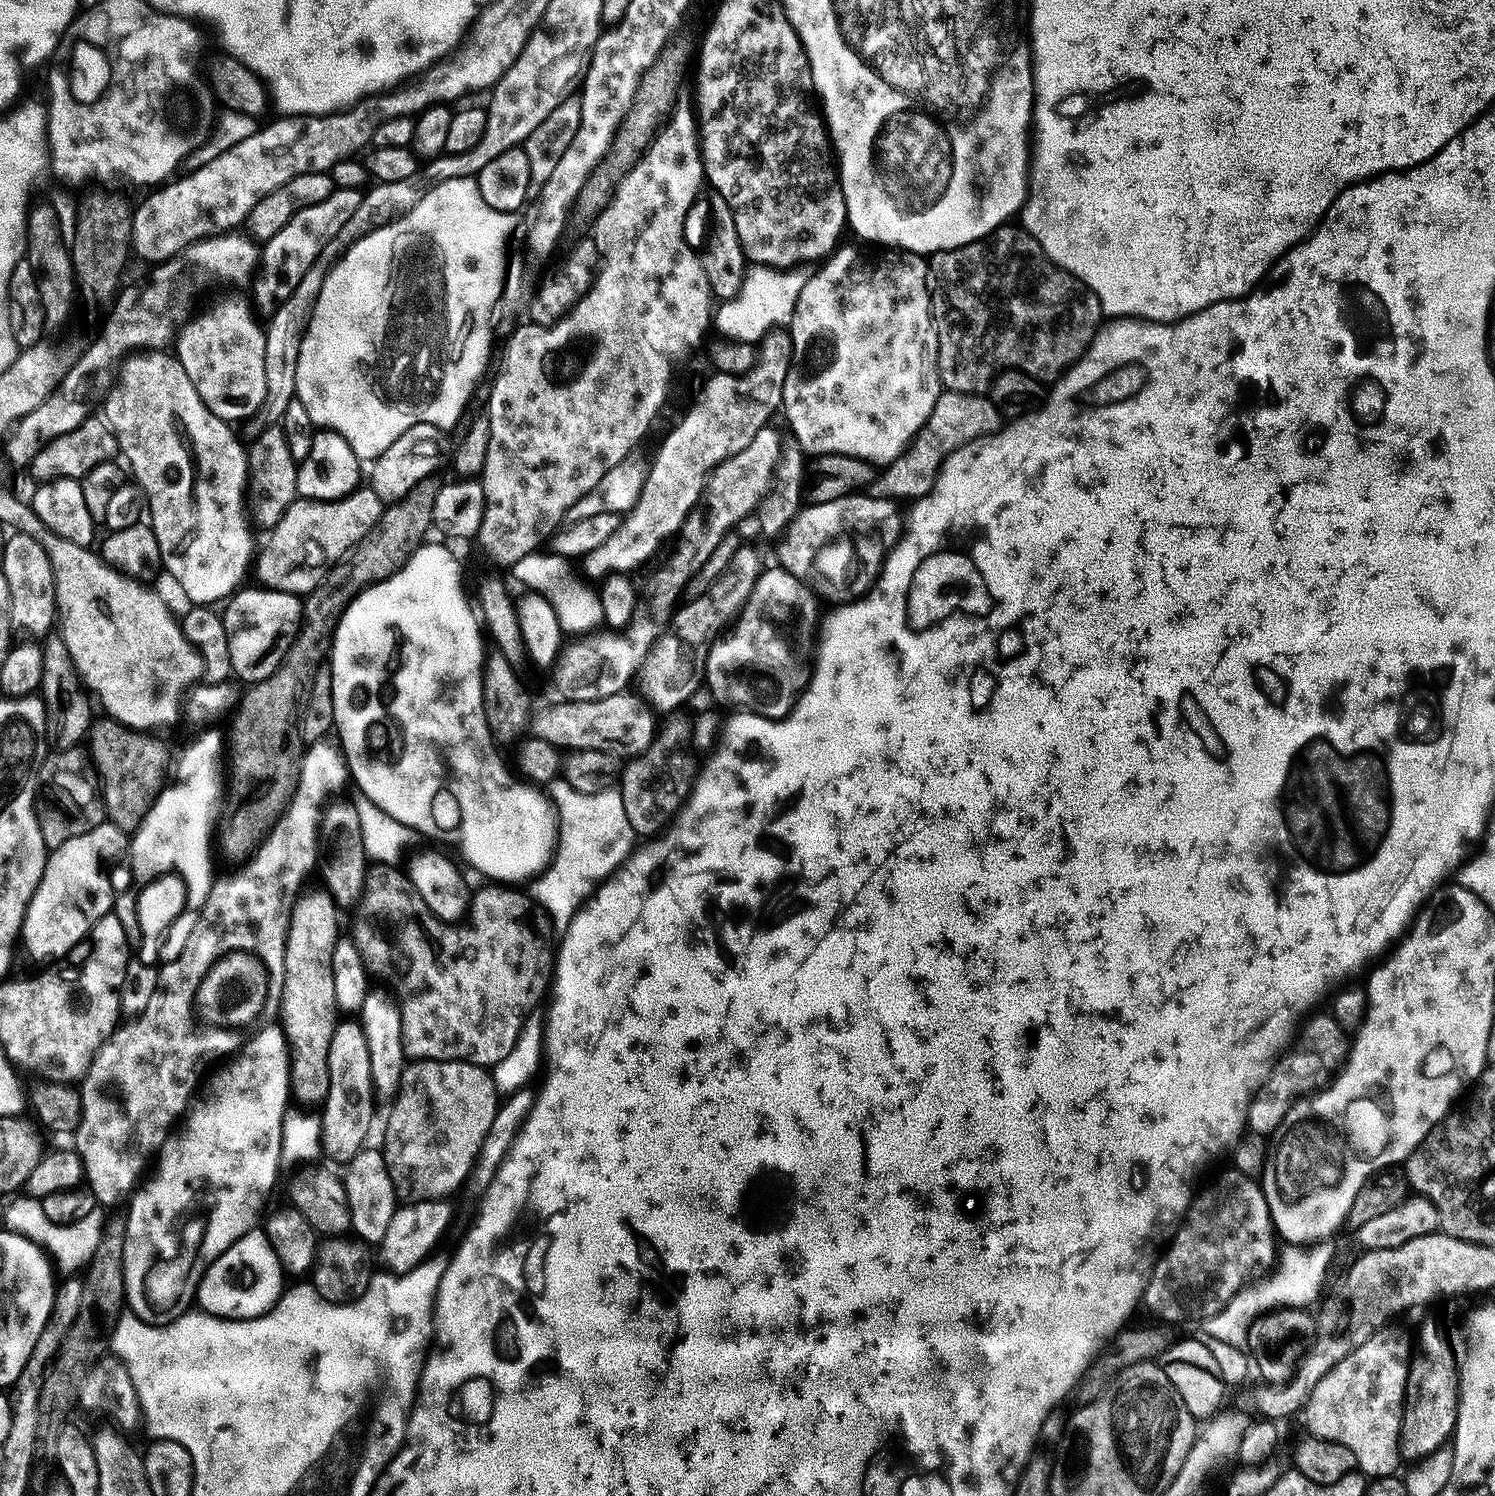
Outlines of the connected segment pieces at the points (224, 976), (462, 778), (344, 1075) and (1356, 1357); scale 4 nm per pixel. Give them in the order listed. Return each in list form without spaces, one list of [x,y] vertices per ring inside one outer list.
[[[230,952],[214,966],[196,991],[196,1008],[206,1019],[216,1024],[236,1030],[239,1024],[248,1024],[259,1014],[264,1004],[264,990],[269,988],[268,973],[263,964],[250,952]]]
[[[429,542],[423,543],[419,548],[415,548],[412,555],[408,557],[408,561],[400,567],[398,571],[390,578],[385,580],[379,580],[377,584],[369,584],[360,589],[351,600],[347,601],[343,605],[342,611],[339,613],[340,621],[335,621],[334,631],[330,636],[330,647],[326,652],[326,667],[332,674],[332,722],[334,725],[334,733],[336,732],[335,739],[338,741],[338,747],[341,752],[344,753],[344,760],[348,764],[348,775],[350,777],[351,783],[357,784],[358,792],[365,795],[366,798],[372,803],[376,803],[382,811],[385,811],[391,818],[397,819],[398,822],[404,823],[408,828],[411,828],[413,833],[419,834],[420,832],[424,836],[432,836],[436,832],[436,828],[444,836],[452,836],[460,828],[460,852],[477,868],[478,871],[482,872],[486,876],[490,876],[491,881],[494,882],[508,882],[504,880],[518,880],[524,876],[531,877],[534,873],[537,873],[546,862],[546,854],[544,858],[544,836],[549,836],[553,833],[553,825],[547,824],[544,821],[544,810],[546,808],[545,804],[542,802],[542,796],[540,794],[541,789],[539,787],[533,786],[528,782],[521,782],[522,784],[512,784],[509,787],[500,784],[498,777],[494,776],[498,772],[498,760],[494,756],[493,750],[490,748],[492,746],[491,733],[488,730],[488,724],[485,722],[485,718],[482,715],[484,711],[484,662],[486,659],[486,651],[484,652],[484,640],[486,644],[486,636],[482,631],[481,621],[478,619],[477,613],[474,611],[473,601],[464,593],[464,588],[460,583],[463,582],[464,576],[460,573],[460,560],[447,548],[444,544],[428,544]]]
[[[344,1018],[337,1023],[330,1038],[328,1054],[328,1097],[322,1101],[324,1112],[319,1113],[321,1147],[325,1157],[337,1160],[340,1166],[365,1147],[368,1131],[372,1128],[372,1100],[374,1089],[370,1074],[370,1050],[359,1019]]]
[[[1385,1326],[1374,1333],[1362,1346],[1358,1346],[1342,1362],[1338,1362],[1314,1386],[1306,1405],[1308,1412],[1307,1431],[1313,1436],[1338,1442],[1346,1446],[1356,1459],[1356,1467],[1369,1478],[1378,1476],[1391,1476],[1397,1471],[1396,1467],[1402,1464],[1399,1454],[1399,1428],[1403,1420],[1405,1392],[1407,1390],[1407,1376],[1410,1367],[1408,1344],[1396,1332],[1391,1332],[1391,1327]]]

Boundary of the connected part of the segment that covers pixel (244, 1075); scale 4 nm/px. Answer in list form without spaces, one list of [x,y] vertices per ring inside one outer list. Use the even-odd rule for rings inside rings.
[[[276,1022],[266,1025],[249,1040],[247,1037],[234,1058],[224,1063],[215,1069],[217,1072],[212,1077],[207,1077],[208,1085],[206,1080],[204,1093],[203,1088],[199,1093],[200,1101],[198,1096],[187,1109],[182,1126],[164,1139],[164,1145],[154,1160],[156,1177],[145,1179],[131,1193],[127,1205],[124,1294],[132,1313],[149,1324],[171,1322],[189,1311],[196,1287],[208,1266],[230,1245],[238,1242],[238,1238],[257,1227],[256,1219],[276,1184],[276,1171],[282,1168],[280,1147],[284,1115],[290,1108],[288,1100],[292,1082],[292,1072],[288,1069],[288,1043],[283,1028]]]

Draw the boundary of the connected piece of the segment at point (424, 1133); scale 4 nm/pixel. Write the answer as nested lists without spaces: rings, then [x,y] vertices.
[[[413,1060],[405,1063],[404,1073],[388,1121],[384,1124],[384,1144],[382,1151],[390,1182],[394,1182],[397,1201],[404,1204],[417,1204],[423,1200],[443,1200],[451,1197],[451,1192],[473,1171],[480,1159],[482,1142],[494,1122],[498,1095],[493,1073],[476,1064],[464,1060]]]

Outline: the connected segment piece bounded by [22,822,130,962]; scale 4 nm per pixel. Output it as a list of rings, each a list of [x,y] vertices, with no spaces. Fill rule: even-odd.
[[[97,822],[89,827],[87,832],[78,834],[66,842],[62,842],[48,853],[48,861],[44,867],[42,878],[34,890],[34,894],[28,903],[28,909],[24,915],[24,927],[22,929],[22,944],[29,948],[36,956],[48,960],[44,962],[56,962],[59,956],[64,956],[80,939],[87,937],[98,918],[102,918],[107,912],[113,911],[112,884],[104,873],[104,856],[116,856],[120,851],[127,849],[130,844],[130,836],[125,829],[119,828],[111,822]]]

